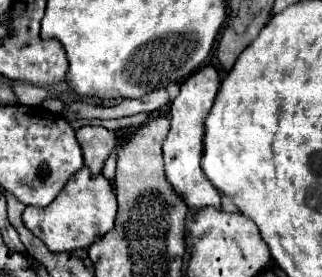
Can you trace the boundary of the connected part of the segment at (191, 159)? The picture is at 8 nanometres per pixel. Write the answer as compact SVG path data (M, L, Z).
M202 66L194 74L190 74L182 86L180 94L172 100L170 104L170 132L164 140L164 162L166 162L166 178L176 190L176 194L186 202L190 216L196 216L198 208L212 206L212 208L222 208L220 204L220 192L208 182L200 168L202 160L202 142L204 142L204 118L208 116L214 98L218 94L220 78L218 70L214 66Z

